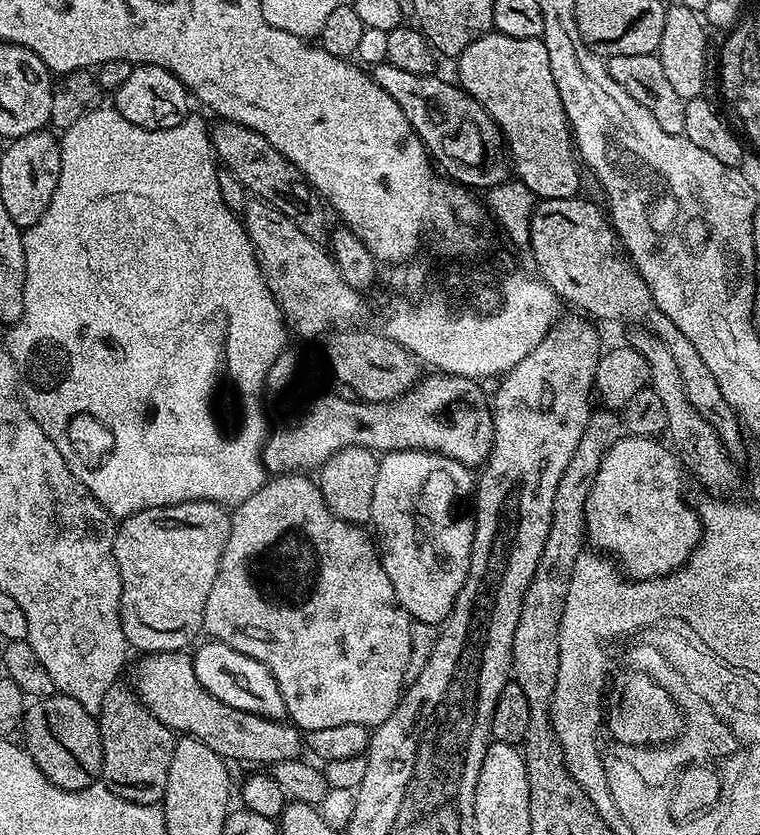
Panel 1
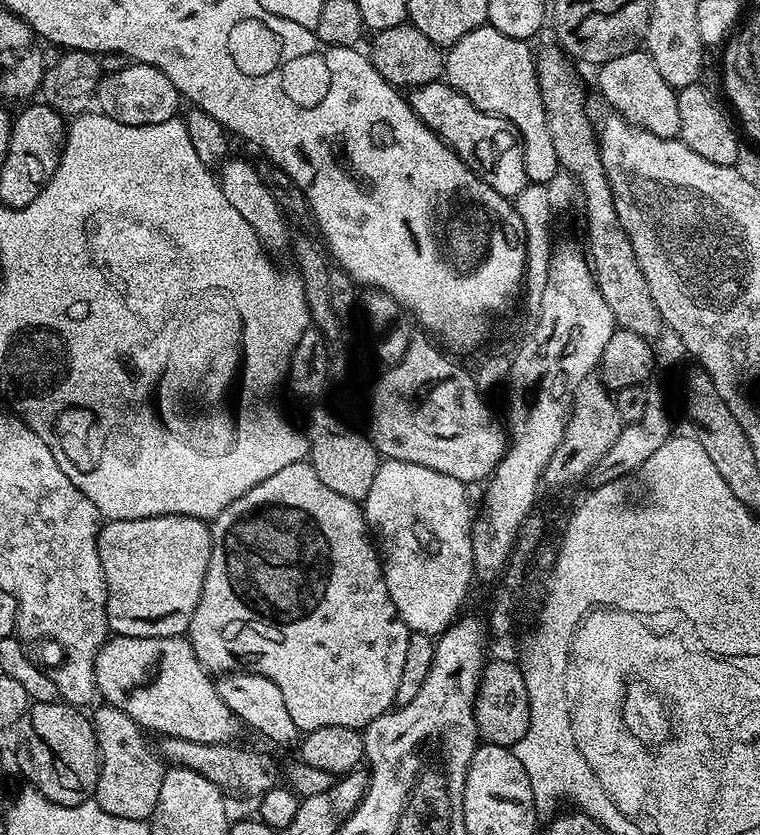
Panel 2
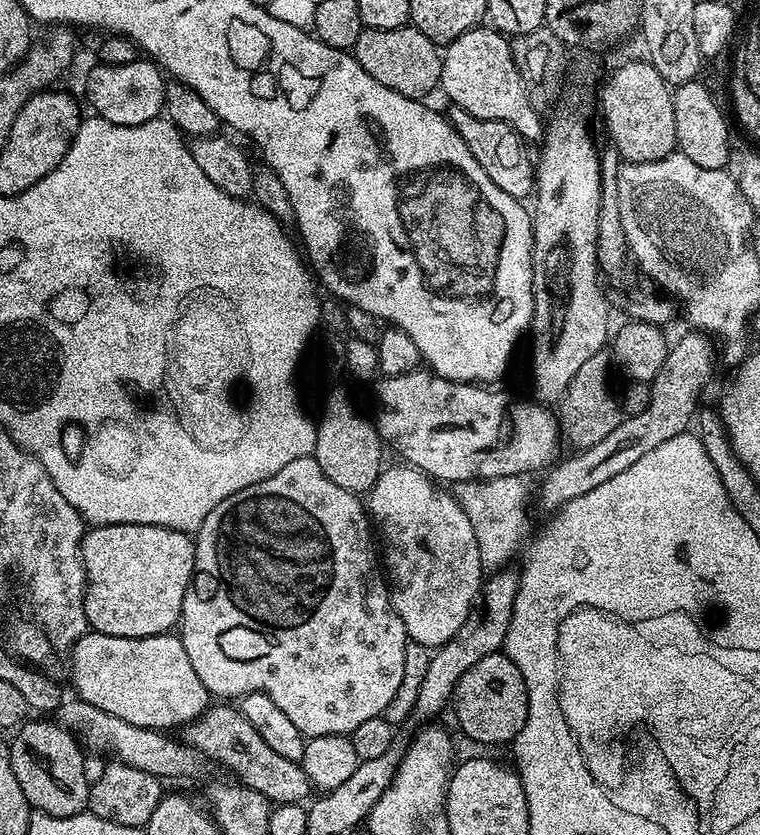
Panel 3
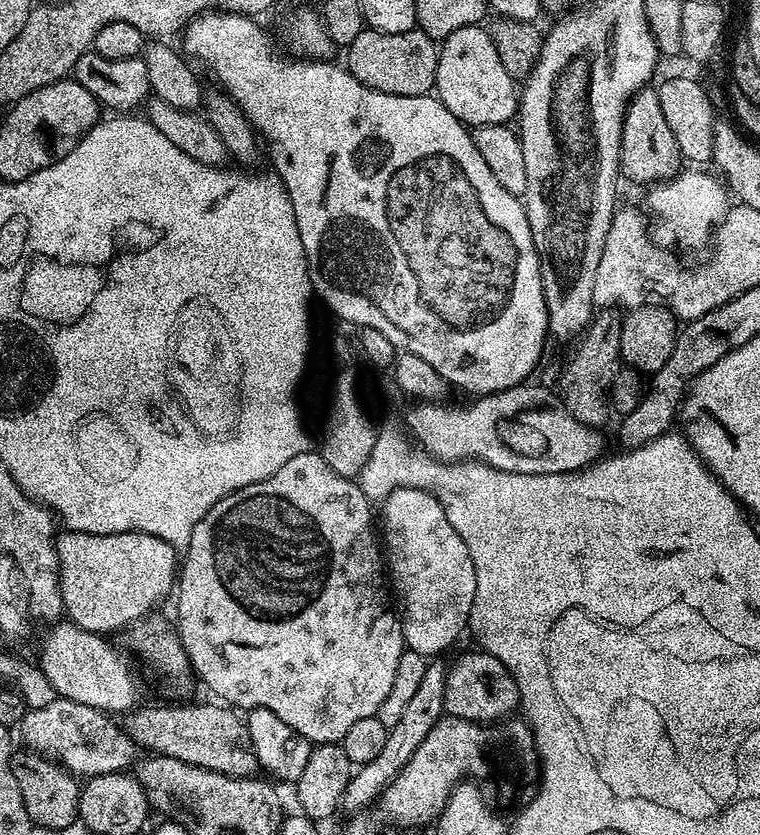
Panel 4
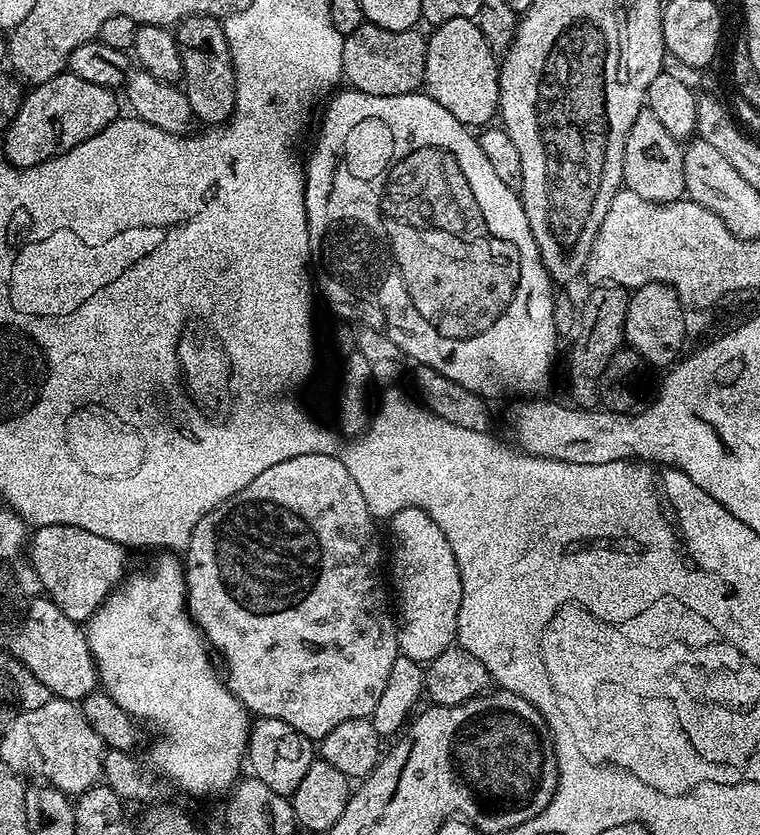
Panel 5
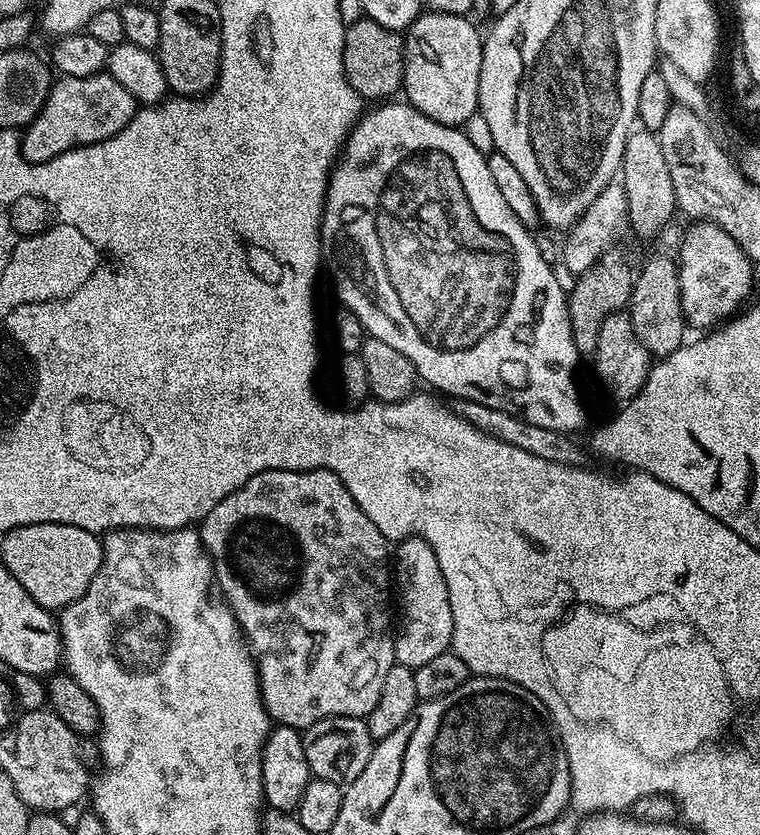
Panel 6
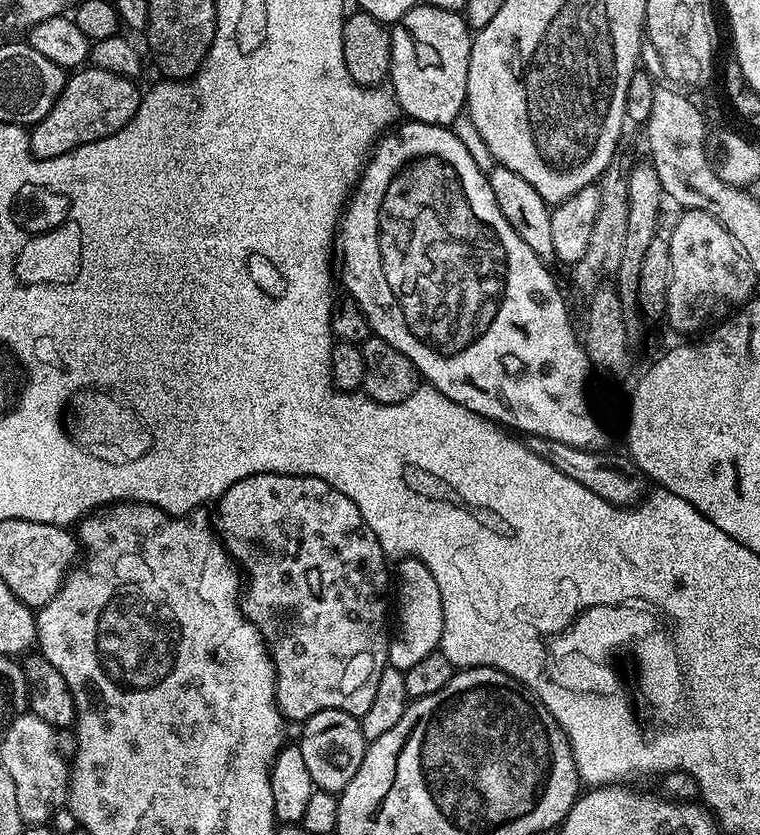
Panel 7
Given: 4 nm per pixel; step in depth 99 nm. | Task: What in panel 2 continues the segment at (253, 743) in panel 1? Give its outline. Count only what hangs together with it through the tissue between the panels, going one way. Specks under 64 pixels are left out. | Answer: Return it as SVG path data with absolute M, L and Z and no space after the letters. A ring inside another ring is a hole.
M113 635L96 653L96 690L103 703L113 704L118 710L130 714L141 728L149 733L160 732L161 737L173 736L203 744L231 744L242 729L242 721L228 709L218 694L216 680L198 662L192 641L184 636L130 638Z

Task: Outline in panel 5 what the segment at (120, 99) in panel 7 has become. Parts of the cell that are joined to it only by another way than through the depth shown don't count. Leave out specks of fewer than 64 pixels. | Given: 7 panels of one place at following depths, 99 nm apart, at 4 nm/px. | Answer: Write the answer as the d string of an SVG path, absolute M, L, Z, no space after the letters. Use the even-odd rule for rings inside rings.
M67 70L35 85L31 91L29 96L27 93L23 97L20 109L3 133L3 153L16 168L33 168L70 151L86 142L86 138L94 138L94 134L121 115L117 93L113 89L86 82L86 78L78 78Z

